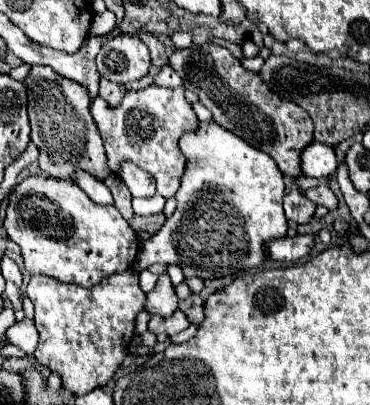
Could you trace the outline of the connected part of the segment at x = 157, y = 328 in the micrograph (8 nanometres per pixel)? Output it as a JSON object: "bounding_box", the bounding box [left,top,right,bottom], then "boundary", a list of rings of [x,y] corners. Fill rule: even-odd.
{"bounding_box":[148,310,190,336],"boundary":[[[176,310],[172,316],[168,318],[160,318],[160,316],[152,316],[148,322],[148,330],[154,334],[164,334],[164,336],[174,336],[182,330],[186,330],[190,326],[188,316],[182,310]]]}

